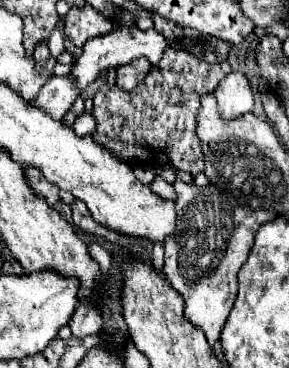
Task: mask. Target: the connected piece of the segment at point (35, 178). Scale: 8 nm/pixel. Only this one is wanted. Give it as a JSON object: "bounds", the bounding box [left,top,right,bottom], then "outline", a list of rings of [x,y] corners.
{"bounds":[24,167,60,205],"outline":[[[28,167],[24,175],[26,175],[28,187],[32,189],[32,193],[44,197],[44,199],[48,201],[48,205],[54,205],[56,201],[60,201],[60,197],[58,197],[58,187],[52,185],[50,181],[44,181],[42,173],[40,173],[36,167]]]}

